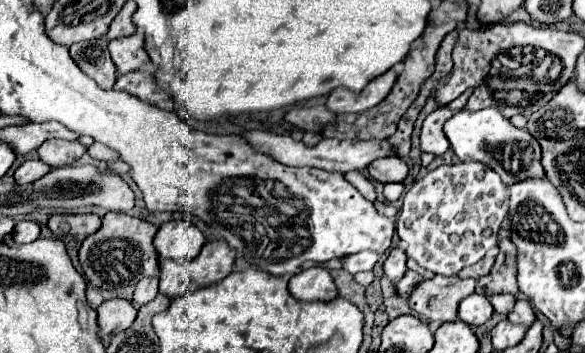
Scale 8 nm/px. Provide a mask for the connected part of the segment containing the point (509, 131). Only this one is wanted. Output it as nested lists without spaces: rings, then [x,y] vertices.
[[[496,108],[484,110],[460,110],[446,124],[444,134],[454,150],[454,154],[462,160],[480,160],[494,172],[498,172],[504,184],[514,184],[518,180],[526,180],[530,176],[544,176],[540,166],[540,144],[530,136],[530,132],[520,130],[510,124]]]

